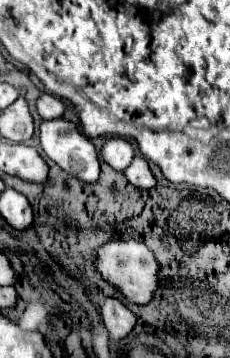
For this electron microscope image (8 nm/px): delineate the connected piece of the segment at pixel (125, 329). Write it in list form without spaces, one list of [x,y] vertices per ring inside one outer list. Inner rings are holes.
[[[106,298],[100,312],[108,330],[108,338],[114,342],[126,338],[136,324],[136,316],[130,312],[130,308],[116,298]]]

